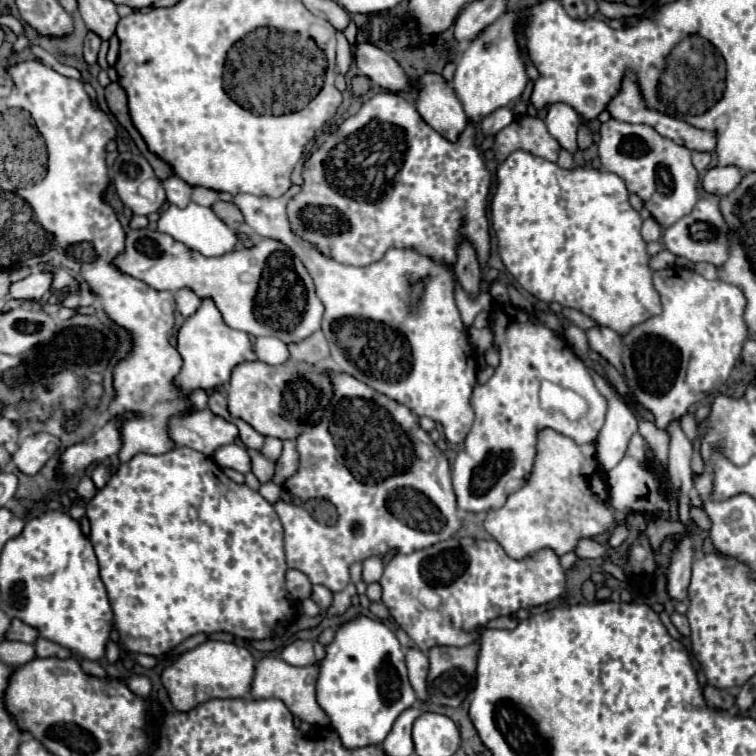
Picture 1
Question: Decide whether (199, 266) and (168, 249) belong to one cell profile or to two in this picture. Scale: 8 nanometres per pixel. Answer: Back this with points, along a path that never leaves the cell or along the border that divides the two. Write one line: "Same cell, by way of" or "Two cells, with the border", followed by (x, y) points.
Same cell, by way of (184, 256)

